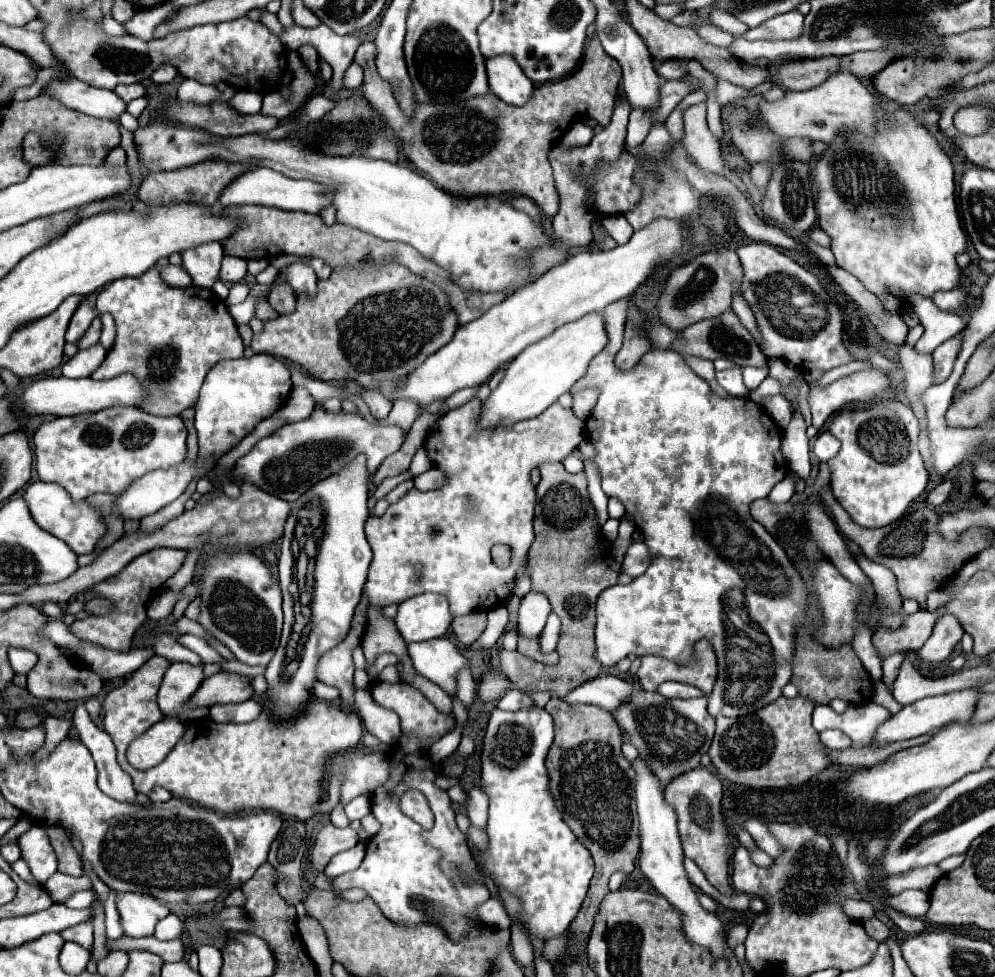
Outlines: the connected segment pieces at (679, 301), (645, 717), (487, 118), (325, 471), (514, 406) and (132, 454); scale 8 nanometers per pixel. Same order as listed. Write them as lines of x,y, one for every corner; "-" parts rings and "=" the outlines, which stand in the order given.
735,250
707,252
679,268
673,268
657,304
661,324
669,324
669,328
681,332
699,320
721,316
725,310
731,310
733,294
741,294
741,276
743,268
=
637,690
627,704
613,712
625,734
631,736
631,744
639,750
641,760
659,776
667,786
675,776
699,766
699,758
709,750
715,734
715,718
707,712
707,696
691,700
669,700
659,692
=
591,38
589,52
585,52
579,70
569,78
537,84
529,104
511,106
499,100
495,94
485,94
455,104
415,102
413,116
405,116
399,110
397,98
393,96
393,86
377,76
373,42
359,46
355,62
365,72
361,86
363,96
385,116
395,136
403,142
407,158
437,186
459,198
515,192
531,198
547,216
555,216
559,210
559,194
553,184
547,152
565,134
565,118
569,130
571,122
577,118
577,110
583,108
583,116
597,120
601,126
607,126
613,114
617,86
621,82
621,66
617,60
613,60
601,48
597,38
=
317,406
307,420
285,424
269,438
259,440
249,454
237,460
235,478
249,480
281,500
295,502
313,484
329,474
339,472
357,454
365,454
369,470
375,472
389,454
401,448
403,440
405,432
397,426
375,426
369,424
361,414
335,414
=
587,314
575,322
563,324
543,340
527,346
507,368
505,378
483,402
483,412
479,424
489,426
509,426
527,418
535,418
545,412
557,398
571,390
571,386
585,376
589,362
607,346
609,336
605,330
603,314
=
127,406
61,416
43,422
33,436
39,478
61,484
73,500
85,500
95,492
121,494
143,474
179,464
185,460
185,440
187,428
181,416
155,416

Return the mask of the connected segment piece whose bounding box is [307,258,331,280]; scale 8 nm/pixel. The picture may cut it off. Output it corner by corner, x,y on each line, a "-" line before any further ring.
309,258
309,262
307,262
313,270
315,270
315,274
317,274
317,278
319,280
325,280
325,278
329,278
329,274
331,274
331,268
325,264
325,262
321,262
321,260
317,260
317,258

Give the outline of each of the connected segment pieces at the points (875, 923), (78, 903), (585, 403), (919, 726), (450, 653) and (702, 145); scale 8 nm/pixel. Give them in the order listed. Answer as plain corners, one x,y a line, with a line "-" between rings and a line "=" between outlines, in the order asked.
869,918
865,924
865,930
871,938
875,938
877,942
885,942
889,938
889,928
879,920
879,918
=
81,890
81,892
75,892
65,904
73,910
81,910
81,908
89,908
93,902
95,902
95,894
91,890
=
587,388
583,392
577,392
573,396
573,412
575,412
575,416
581,418
581,420
587,420
587,416
591,414
595,402
597,402
597,390
=
965,688
965,690
957,690
957,692
947,692
941,696
929,696
929,698
921,698
909,706
903,706
901,712
893,714
879,730
877,730
877,742
875,744
889,744
889,742
897,742
897,740
909,740
915,736
923,736
929,732
937,732
941,728
945,728
951,722
969,722
973,718
975,712
975,704
979,700
979,692
973,688
=
433,638
417,644
407,644
415,670
441,686
447,694
457,692
457,672
467,666
467,658
449,638
=
701,102
683,112
683,120
685,120
683,144
701,168
715,174
723,174
725,160
721,154
721,142
707,128
705,110
707,106
705,102

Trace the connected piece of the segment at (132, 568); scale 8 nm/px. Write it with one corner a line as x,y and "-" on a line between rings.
157,548
151,550
143,556
137,556
133,562
129,562
117,576
99,582
93,592
99,598
111,598
115,602
115,610
107,616
89,616
83,620
75,620
75,624
71,626
71,630
81,638
81,640
89,640
93,644
105,646
109,650
119,650
119,652
127,652
131,646
131,638
135,634
135,630
145,622
147,614
145,614
145,604
151,598
151,594
155,590
159,590
167,578
171,578
185,562
187,550
177,550
177,548

